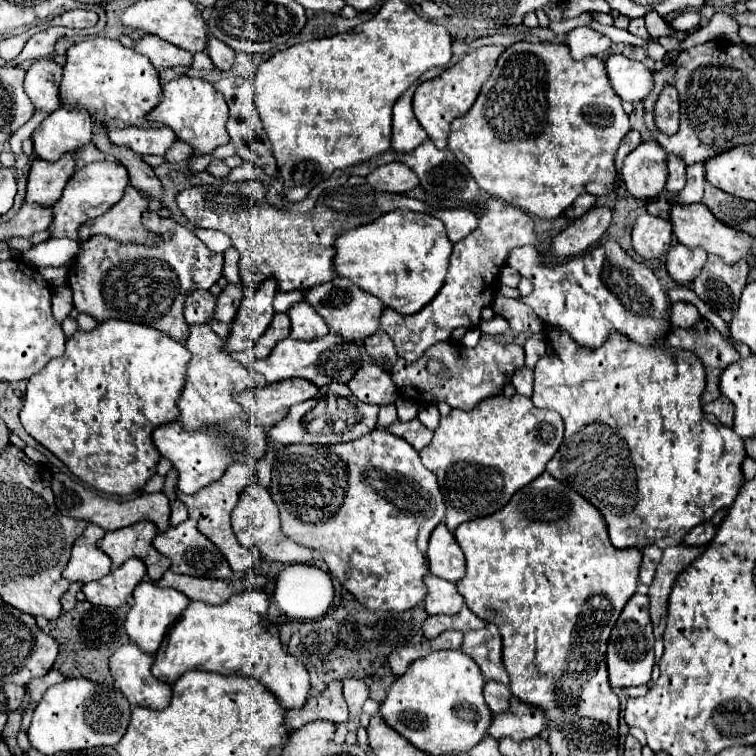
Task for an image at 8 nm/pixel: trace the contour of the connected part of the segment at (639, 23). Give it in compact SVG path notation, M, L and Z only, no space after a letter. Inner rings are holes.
M634 18L634 20L630 22L630 26L628 26L628 32L634 34L634 36L638 36L638 38L644 38L646 42L652 38L652 36L648 34L646 26L644 26L644 18Z

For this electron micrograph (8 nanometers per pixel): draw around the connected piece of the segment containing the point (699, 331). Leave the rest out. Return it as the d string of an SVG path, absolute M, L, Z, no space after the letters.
M698 320L692 328L672 328L664 346L692 350L706 368L706 390L702 394L702 404L720 398L720 374L724 368L740 358L734 346L706 320Z

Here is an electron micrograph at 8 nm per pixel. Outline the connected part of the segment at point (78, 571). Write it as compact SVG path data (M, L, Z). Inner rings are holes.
M88 524L84 536L74 544L70 562L66 564L62 576L70 582L92 582L100 580L110 572L110 558L96 548L96 542L106 534L106 530L96 524Z

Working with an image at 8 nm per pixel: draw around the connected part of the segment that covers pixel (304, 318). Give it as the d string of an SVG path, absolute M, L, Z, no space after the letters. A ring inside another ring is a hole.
M306 300L296 302L288 310L288 316L292 320L290 336L294 340L314 340L314 338L320 338L328 332L324 318L320 314L316 314L316 310Z

